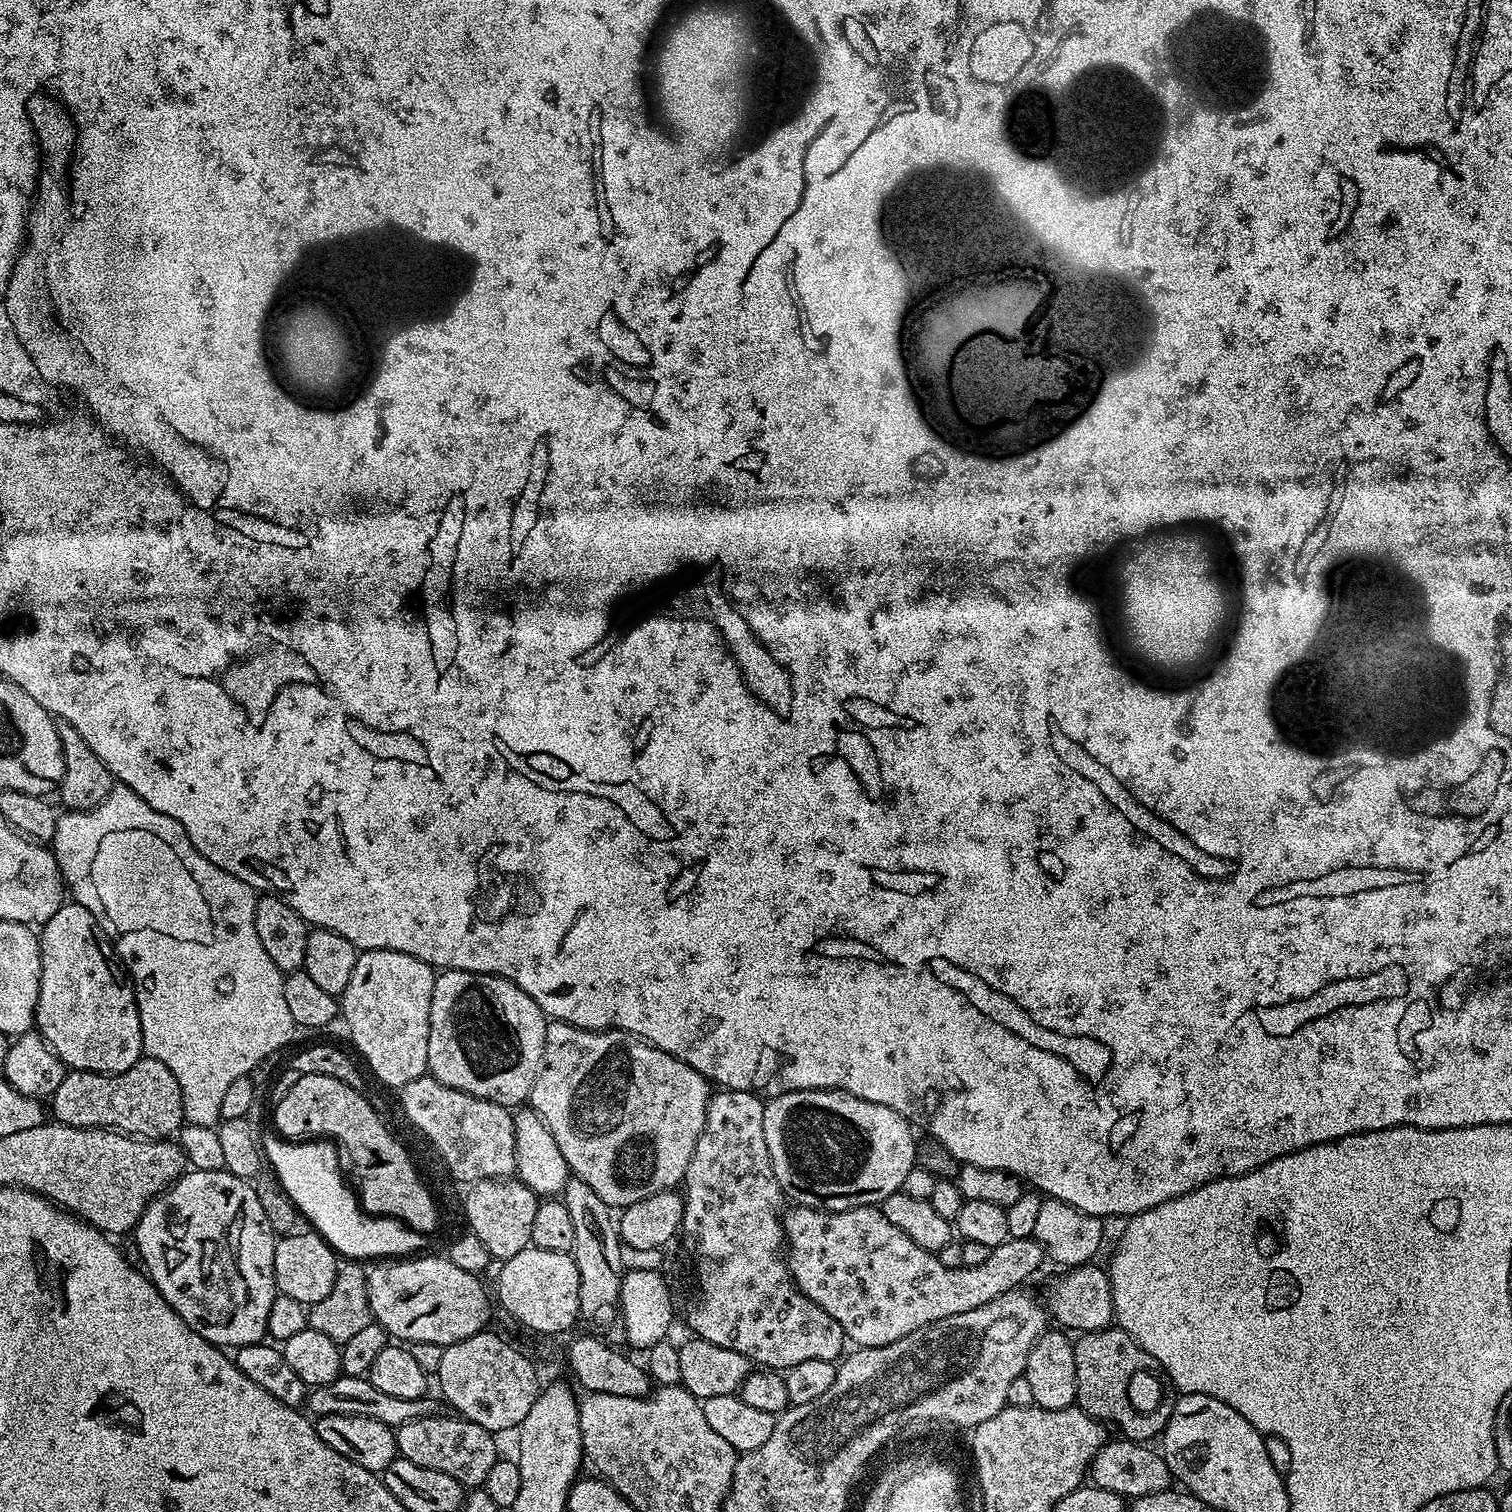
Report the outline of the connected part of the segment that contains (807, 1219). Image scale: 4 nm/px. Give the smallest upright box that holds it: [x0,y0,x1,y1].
[782,1204,1046,1348]

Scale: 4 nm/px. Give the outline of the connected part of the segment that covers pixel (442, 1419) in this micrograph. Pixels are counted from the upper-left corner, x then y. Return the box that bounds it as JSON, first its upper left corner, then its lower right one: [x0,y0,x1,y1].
[395,1414,498,1489]

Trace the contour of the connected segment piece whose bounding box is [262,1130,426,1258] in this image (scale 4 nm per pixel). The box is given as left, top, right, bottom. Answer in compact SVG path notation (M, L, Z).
M269 1130L269 1132L265 1131L262 1136L262 1143L264 1145L264 1155L266 1157L267 1163L270 1165L271 1171L274 1173L277 1180L280 1181L280 1184L289 1199L294 1203L297 1213L301 1217L304 1216L309 1220L311 1227L315 1229L315 1231L319 1232L321 1236L324 1237L325 1240L328 1241L329 1244L332 1245L333 1248L336 1249L337 1253L341 1257L344 1258L360 1258L356 1256L380 1256L376 1258L408 1258L413 1254L419 1253L421 1251L420 1248L424 1244L424 1240L426 1240L425 1233L423 1232L415 1232L414 1229L408 1228L401 1220L392 1220L388 1216L369 1216L367 1212L364 1211L363 1208L360 1207L360 1202L355 1191L352 1192L348 1189L348 1184L344 1181L344 1176L340 1173L340 1160L336 1157L336 1148L337 1145L332 1142L289 1142L287 1139L281 1138L275 1131Z

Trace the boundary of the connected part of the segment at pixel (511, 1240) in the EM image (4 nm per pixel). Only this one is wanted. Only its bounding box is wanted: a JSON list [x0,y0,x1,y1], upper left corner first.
[464,1178,538,1262]

